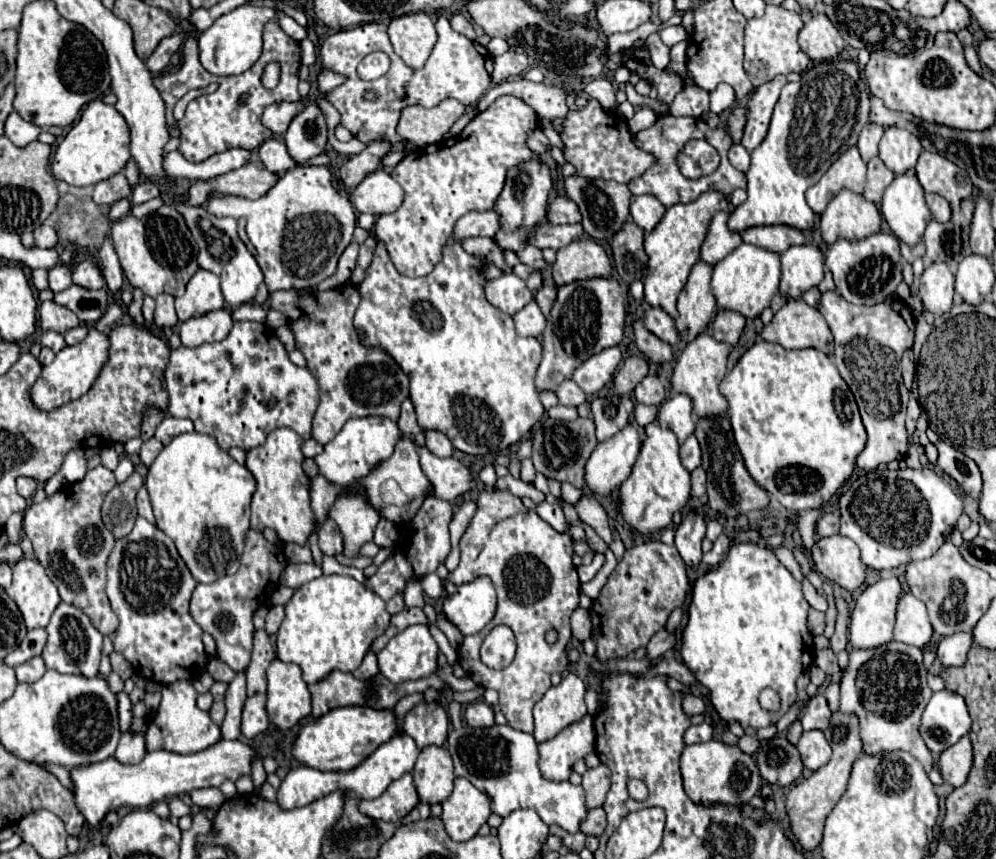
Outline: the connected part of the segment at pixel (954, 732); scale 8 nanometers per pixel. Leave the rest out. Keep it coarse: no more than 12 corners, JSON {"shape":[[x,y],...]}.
{"shape":[[935,692],[921,718],[921,736],[941,754],[967,736],[965,700]]}

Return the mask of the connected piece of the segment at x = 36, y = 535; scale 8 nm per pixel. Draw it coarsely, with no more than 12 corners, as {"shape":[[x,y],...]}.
{"shape":[[113,472],[31,504],[23,516],[61,600],[103,636],[105,594],[115,538],[101,522]]}

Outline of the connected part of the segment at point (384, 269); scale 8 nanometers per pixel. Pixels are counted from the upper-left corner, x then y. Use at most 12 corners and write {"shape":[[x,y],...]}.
{"shape":[[379,242],[353,320],[423,430],[507,452],[545,414],[537,338],[459,242],[421,278]]}

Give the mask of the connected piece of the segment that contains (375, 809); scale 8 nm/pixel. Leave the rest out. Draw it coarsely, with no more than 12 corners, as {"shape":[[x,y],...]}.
{"shape":[[411,774],[395,780],[379,798],[361,800],[361,814],[401,822],[419,796]]}

